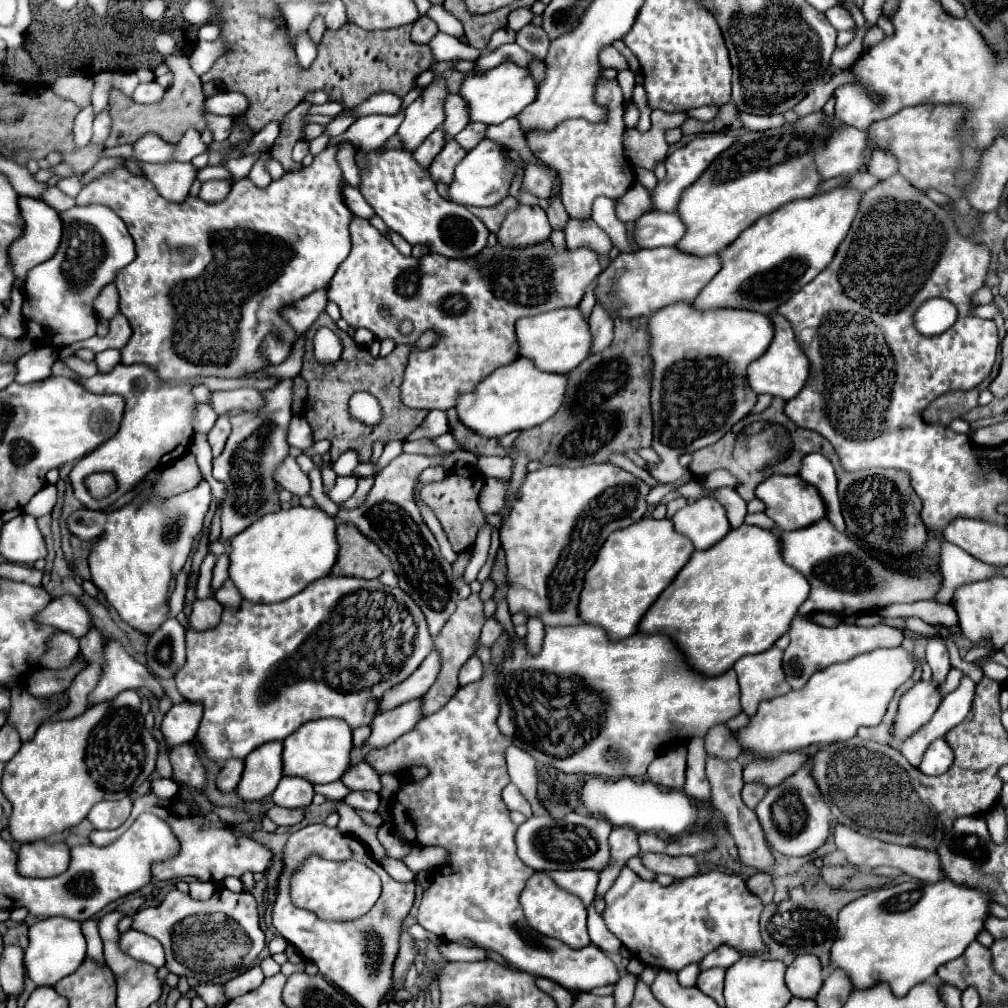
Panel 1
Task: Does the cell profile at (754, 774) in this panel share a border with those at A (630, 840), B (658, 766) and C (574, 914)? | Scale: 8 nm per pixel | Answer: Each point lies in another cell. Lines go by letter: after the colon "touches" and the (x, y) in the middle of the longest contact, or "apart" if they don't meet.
A: apart
B: apart
C: apart

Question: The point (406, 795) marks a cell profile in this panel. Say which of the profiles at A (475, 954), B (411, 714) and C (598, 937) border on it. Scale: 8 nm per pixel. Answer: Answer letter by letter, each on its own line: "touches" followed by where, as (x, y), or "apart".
A: touches (477, 947)
B: touches (392, 741)
C: touches (597, 947)

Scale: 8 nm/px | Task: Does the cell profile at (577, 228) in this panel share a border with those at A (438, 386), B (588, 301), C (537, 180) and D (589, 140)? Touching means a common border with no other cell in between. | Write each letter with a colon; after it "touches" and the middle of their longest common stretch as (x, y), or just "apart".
A: touches (585, 247)
B: apart
C: apart
D: touches (579, 218)

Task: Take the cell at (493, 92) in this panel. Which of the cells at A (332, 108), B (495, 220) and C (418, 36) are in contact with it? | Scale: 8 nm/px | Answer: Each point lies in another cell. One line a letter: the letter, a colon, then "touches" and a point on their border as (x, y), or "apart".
A: apart
B: apart
C: apart

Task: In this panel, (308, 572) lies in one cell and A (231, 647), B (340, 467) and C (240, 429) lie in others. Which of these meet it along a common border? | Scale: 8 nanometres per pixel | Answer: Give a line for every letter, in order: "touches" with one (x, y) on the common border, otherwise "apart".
A: touches (288, 597)
B: apart
C: touches (254, 521)

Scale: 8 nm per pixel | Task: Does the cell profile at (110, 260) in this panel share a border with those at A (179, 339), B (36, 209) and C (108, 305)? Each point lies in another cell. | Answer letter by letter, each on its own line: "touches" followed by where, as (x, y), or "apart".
A: touches (125, 227)
B: touches (57, 248)
C: touches (96, 297)

